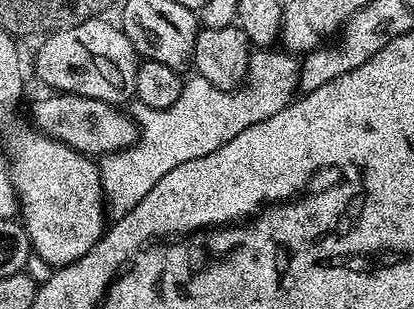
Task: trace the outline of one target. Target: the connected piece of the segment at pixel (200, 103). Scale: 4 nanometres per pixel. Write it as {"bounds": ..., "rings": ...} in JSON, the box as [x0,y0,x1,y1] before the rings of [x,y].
{"bounds":[97,47,301,222],"rings":[[[258,47],[250,55],[248,84],[235,92],[220,91],[220,87],[212,87],[208,79],[194,75],[191,81],[189,78],[183,84],[180,99],[176,99],[172,107],[153,109],[131,104],[128,112],[138,125],[138,141],[127,149],[105,154],[97,162],[107,218],[111,222],[124,219],[124,215],[128,215],[128,211],[132,211],[132,207],[136,207],[136,203],[140,203],[168,171],[180,167],[180,163],[200,159],[200,155],[212,155],[212,151],[224,147],[228,139],[236,139],[240,131],[248,131],[252,123],[260,123],[268,119],[268,115],[284,111],[299,92],[301,66],[301,60],[295,54],[274,47]]]}

